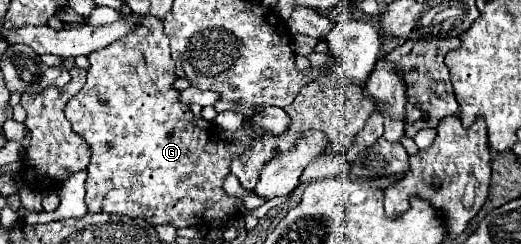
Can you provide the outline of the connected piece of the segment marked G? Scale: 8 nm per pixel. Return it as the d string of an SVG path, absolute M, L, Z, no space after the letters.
M143 16L133 32L107 48L91 52L87 72L87 82L67 102L65 116L73 130L81 134L93 150L85 182L89 212L123 214L131 218L141 216L153 226L171 224L175 228L187 228L201 222L209 224L215 218L227 222L231 212L239 212L237 204L241 204L241 200L225 194L221 184L229 174L231 160L251 146L251 130L239 128L237 132L227 132L215 122L193 116L185 104L179 104L179 92L171 88L177 76L171 74L169 36L163 32L161 18Z

